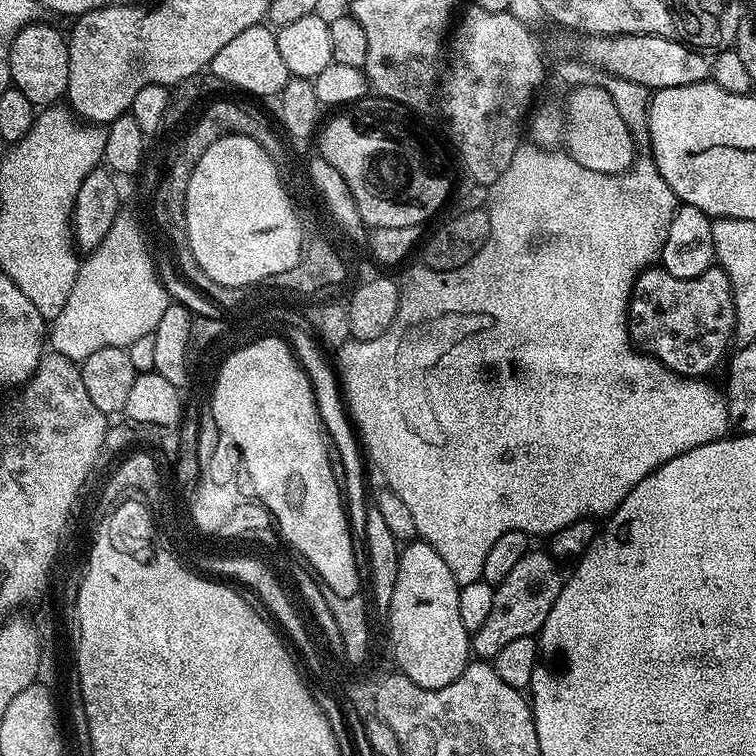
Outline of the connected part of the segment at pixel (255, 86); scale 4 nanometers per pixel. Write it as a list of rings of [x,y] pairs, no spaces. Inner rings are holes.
[[[264,22],[242,30],[238,38],[230,38],[230,42],[226,42],[226,46],[214,54],[210,72],[237,93],[249,92],[252,96],[271,98],[278,97],[289,80],[286,62],[282,62],[282,54],[278,54],[276,32]]]

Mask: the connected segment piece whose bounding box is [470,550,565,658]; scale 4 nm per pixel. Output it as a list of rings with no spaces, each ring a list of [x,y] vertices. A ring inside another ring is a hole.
[[[530,550],[522,558],[522,562],[518,562],[518,566],[514,566],[514,570],[506,574],[502,583],[495,585],[494,607],[490,609],[490,618],[486,618],[485,625],[470,640],[471,651],[480,655],[477,657],[494,658],[498,650],[503,650],[509,642],[536,636],[543,630],[546,618],[565,582],[565,577],[560,576],[561,565],[557,557],[544,552]]]

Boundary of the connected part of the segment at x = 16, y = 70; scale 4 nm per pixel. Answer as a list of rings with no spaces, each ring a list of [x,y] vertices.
[[[33,22],[24,27],[14,38],[8,55],[11,87],[22,90],[26,98],[37,106],[52,106],[68,91],[70,54],[65,33],[52,24]]]

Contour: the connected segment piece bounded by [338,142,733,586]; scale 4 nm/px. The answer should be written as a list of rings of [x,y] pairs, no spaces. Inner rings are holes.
[[[531,142],[521,143],[514,158],[510,158],[510,166],[490,185],[492,197],[489,198],[488,204],[486,203],[486,211],[490,218],[490,238],[486,242],[486,246],[482,246],[482,250],[478,250],[478,254],[474,254],[474,258],[470,258],[470,262],[466,262],[466,266],[458,266],[458,270],[439,272],[427,266],[419,266],[420,268],[414,269],[412,277],[406,282],[403,281],[398,314],[394,318],[390,330],[386,330],[386,334],[373,340],[343,344],[338,350],[338,356],[340,356],[338,372],[342,377],[342,392],[346,397],[347,411],[350,413],[351,423],[358,433],[359,443],[362,445],[367,459],[372,459],[380,467],[380,472],[384,475],[385,482],[388,483],[385,485],[391,491],[396,492],[398,498],[402,498],[402,502],[406,502],[410,515],[414,518],[417,537],[430,546],[434,546],[434,550],[438,550],[438,554],[442,554],[442,562],[446,562],[446,566],[450,566],[450,574],[454,574],[457,584],[461,586],[483,577],[486,554],[490,554],[490,546],[494,546],[494,542],[498,542],[498,538],[502,538],[502,534],[527,532],[532,538],[536,538],[536,536],[550,538],[558,530],[570,526],[570,522],[607,517],[615,512],[616,507],[626,498],[626,494],[630,494],[630,490],[634,490],[634,486],[638,486],[638,482],[642,482],[642,478],[646,478],[651,472],[658,470],[658,466],[670,462],[670,458],[678,458],[678,454],[686,454],[686,450],[694,450],[698,446],[706,446],[715,440],[724,439],[730,432],[728,424],[733,423],[725,393],[721,389],[719,392],[714,385],[708,384],[712,382],[707,379],[683,376],[670,370],[660,360],[639,351],[632,342],[632,335],[628,332],[628,303],[632,297],[632,287],[636,282],[636,277],[641,276],[646,269],[653,267],[660,259],[660,251],[666,242],[666,234],[670,234],[670,222],[674,222],[674,214],[678,207],[676,192],[670,190],[670,186],[666,186],[666,178],[662,178],[662,174],[656,169],[656,161],[651,158],[641,159],[638,166],[631,169],[630,174],[615,176],[614,174],[598,174],[598,170],[586,170],[586,166],[578,166],[578,162],[574,162],[567,153],[561,152],[560,154],[559,152],[561,151],[541,148]]]

